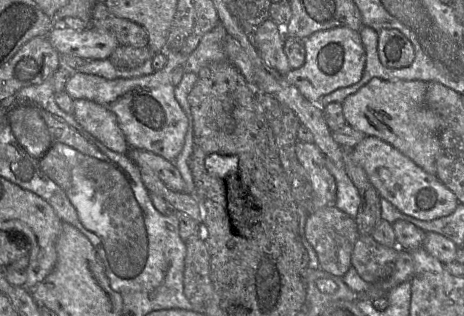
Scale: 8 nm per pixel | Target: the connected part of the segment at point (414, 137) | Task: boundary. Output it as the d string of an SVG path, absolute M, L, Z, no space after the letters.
M372 78L356 93L345 98L342 112L347 125L366 136L385 141L426 173L436 176L441 121L425 104L426 89L427 83L424 81Z

